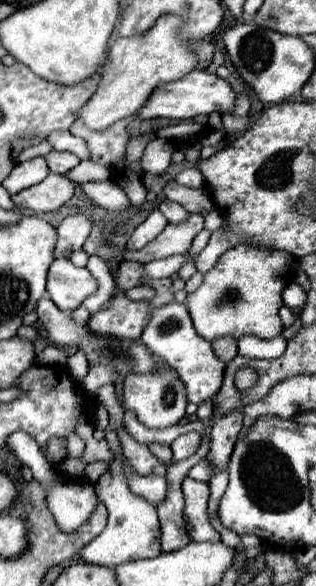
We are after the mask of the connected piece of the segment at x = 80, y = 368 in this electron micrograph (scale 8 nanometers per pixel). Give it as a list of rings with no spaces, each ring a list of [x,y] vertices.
[[[76,350],[70,358],[68,358],[68,364],[66,364],[70,376],[76,380],[76,382],[82,382],[84,376],[88,374],[88,360],[86,360],[86,354],[82,350]]]

